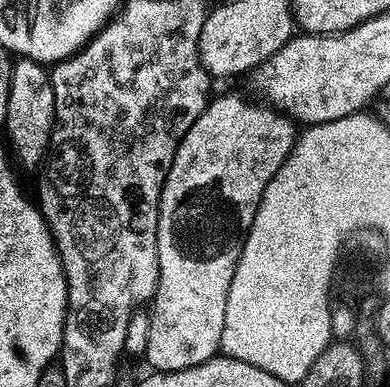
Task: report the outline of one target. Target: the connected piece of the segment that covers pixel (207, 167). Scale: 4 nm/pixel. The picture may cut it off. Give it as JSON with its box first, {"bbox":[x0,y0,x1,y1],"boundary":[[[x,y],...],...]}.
{"bbox":[144,96,296,371],"boundary":[[[218,96],[215,100],[213,97],[200,118],[192,122],[172,158],[158,203],[158,288],[148,308],[150,329],[144,360],[151,364],[149,367],[153,371],[188,370],[219,355],[224,334],[224,310],[228,310],[228,290],[244,242],[252,230],[268,182],[272,182],[276,170],[280,170],[288,158],[296,139],[295,121],[269,106],[258,104],[249,104],[238,96]]]}

